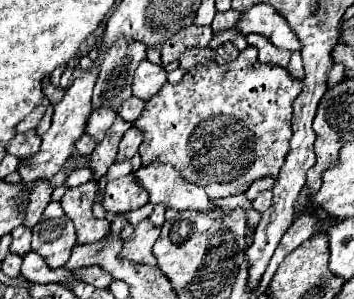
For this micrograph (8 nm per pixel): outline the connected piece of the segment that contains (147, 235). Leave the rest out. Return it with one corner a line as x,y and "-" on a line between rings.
149,218
139,222
135,232
131,234
131,238
125,240
125,246
121,250
121,258
129,258
137,264
149,264
149,266
155,266
157,260
151,252
155,240
159,236
159,226
155,226

